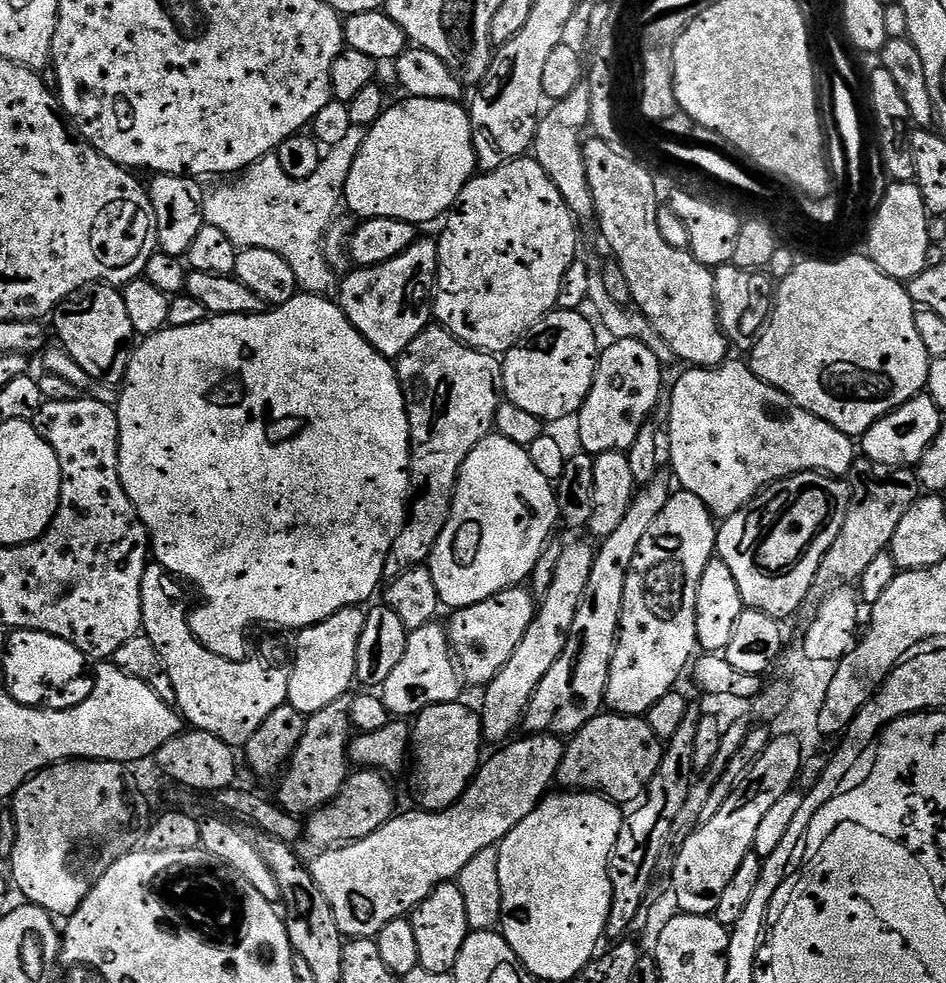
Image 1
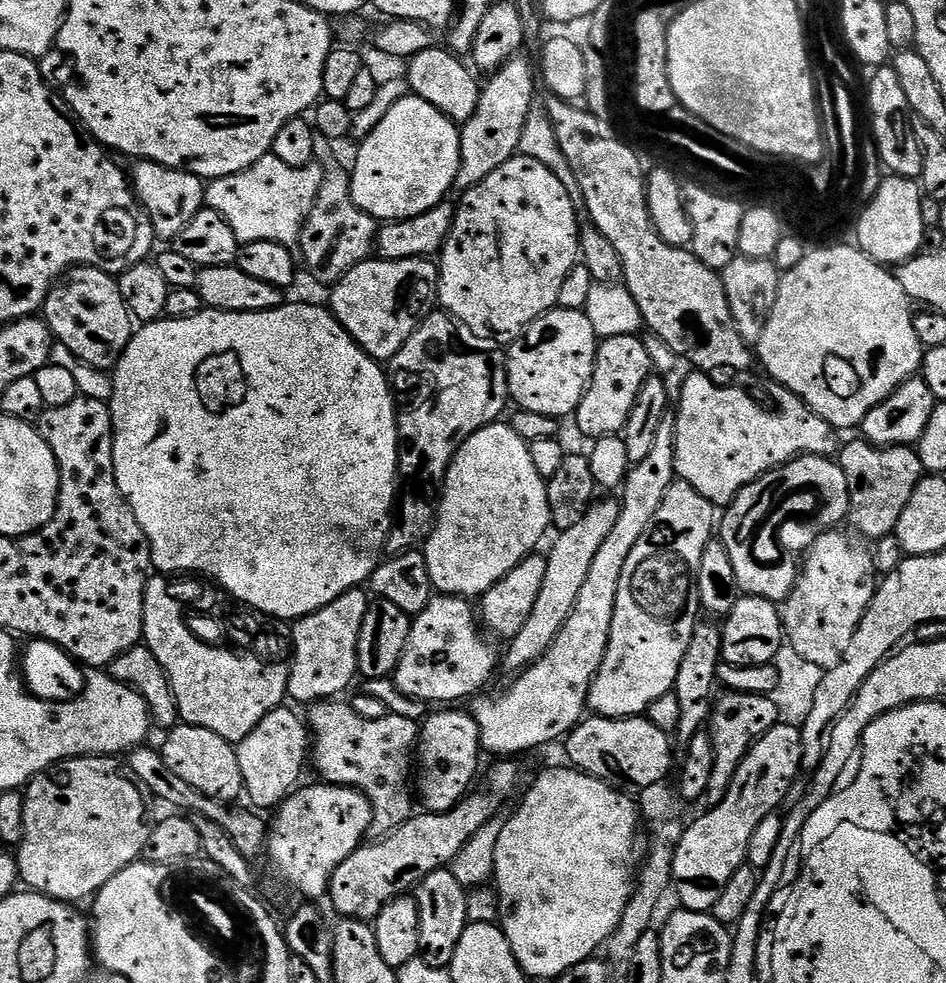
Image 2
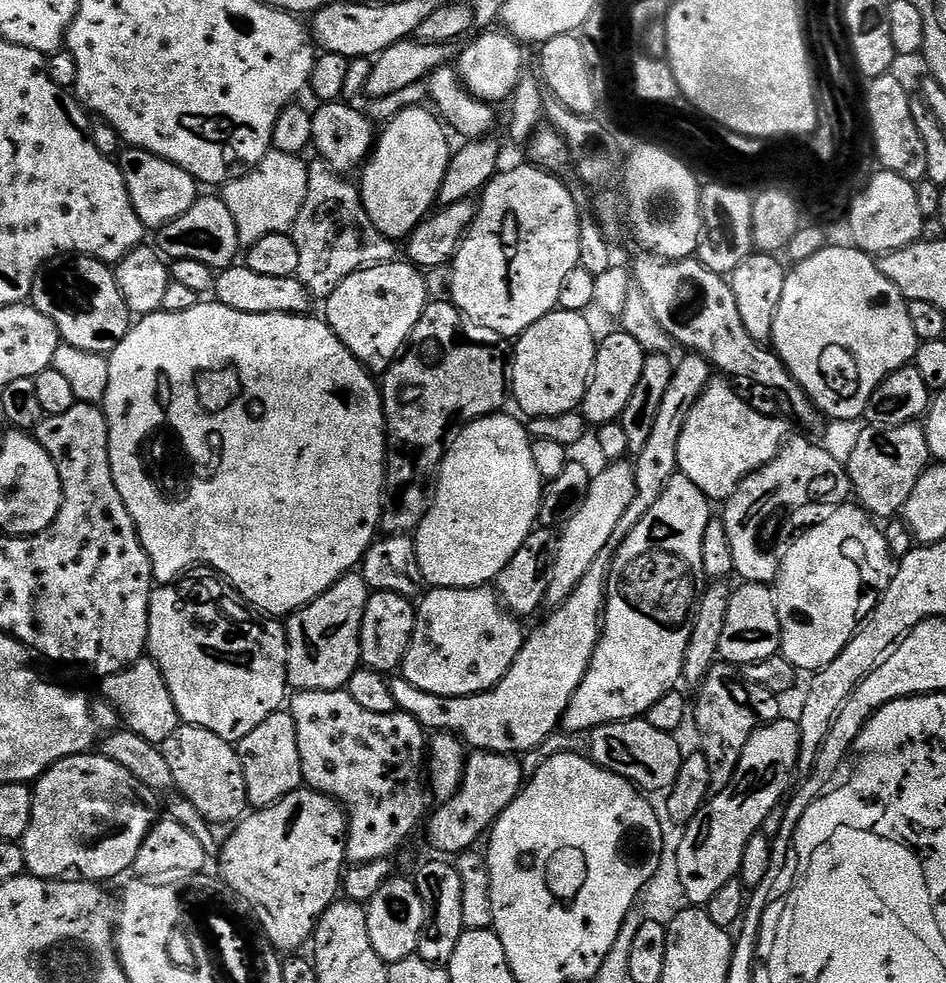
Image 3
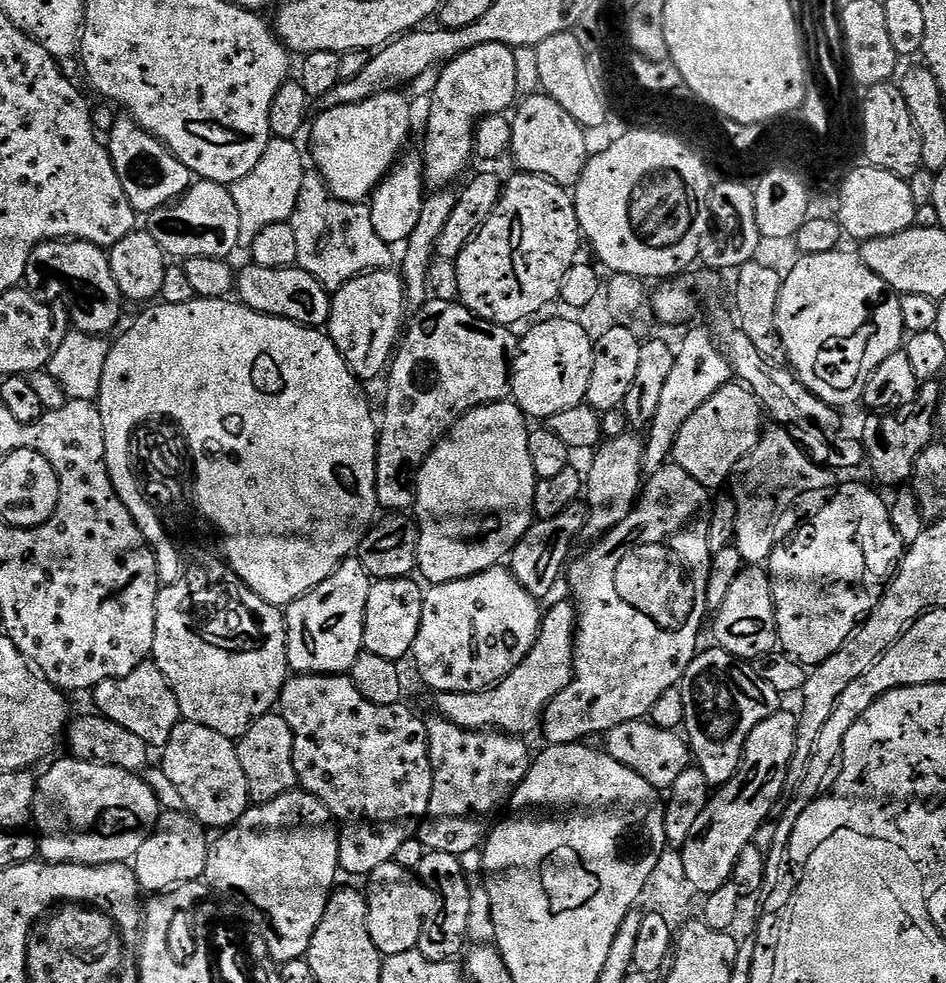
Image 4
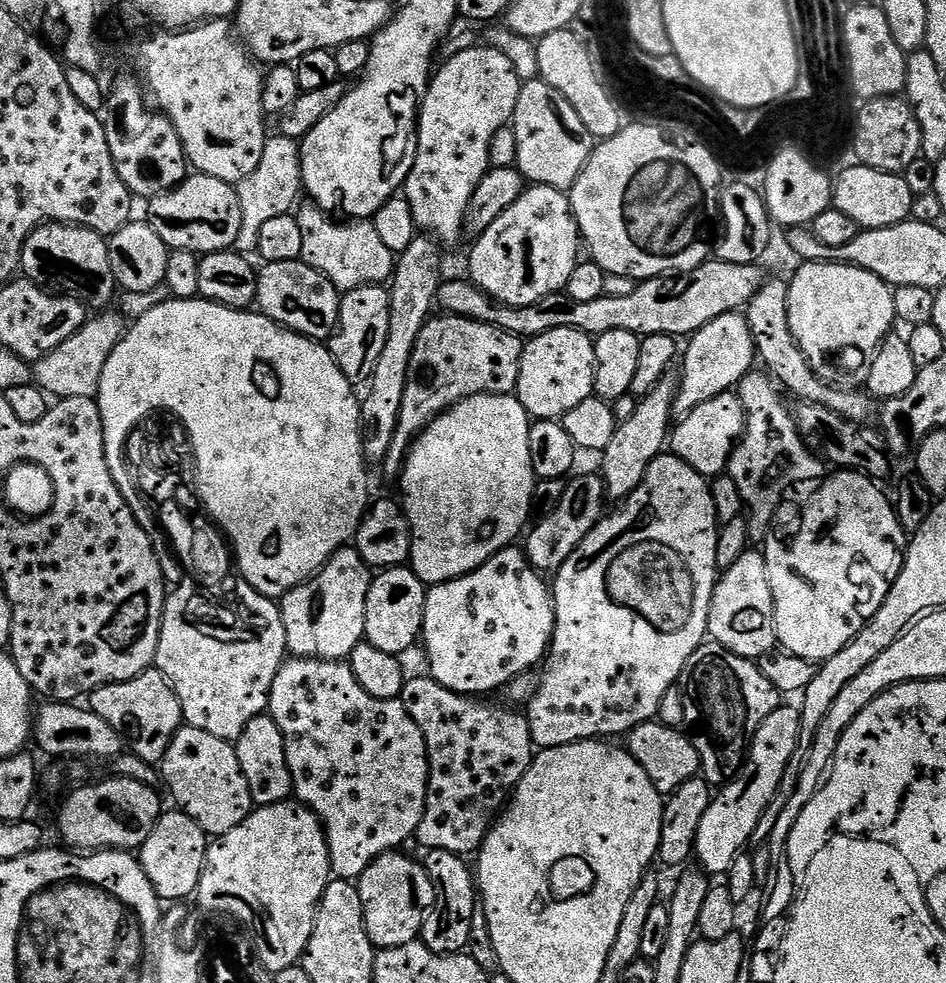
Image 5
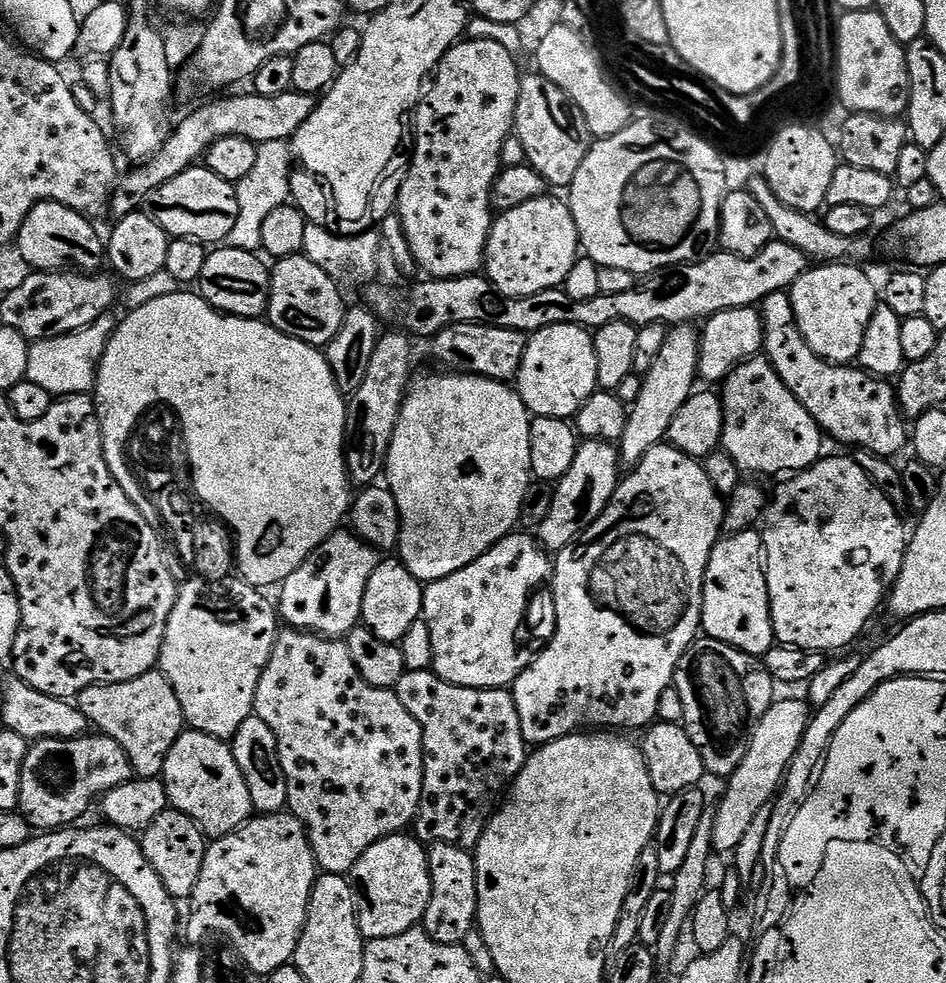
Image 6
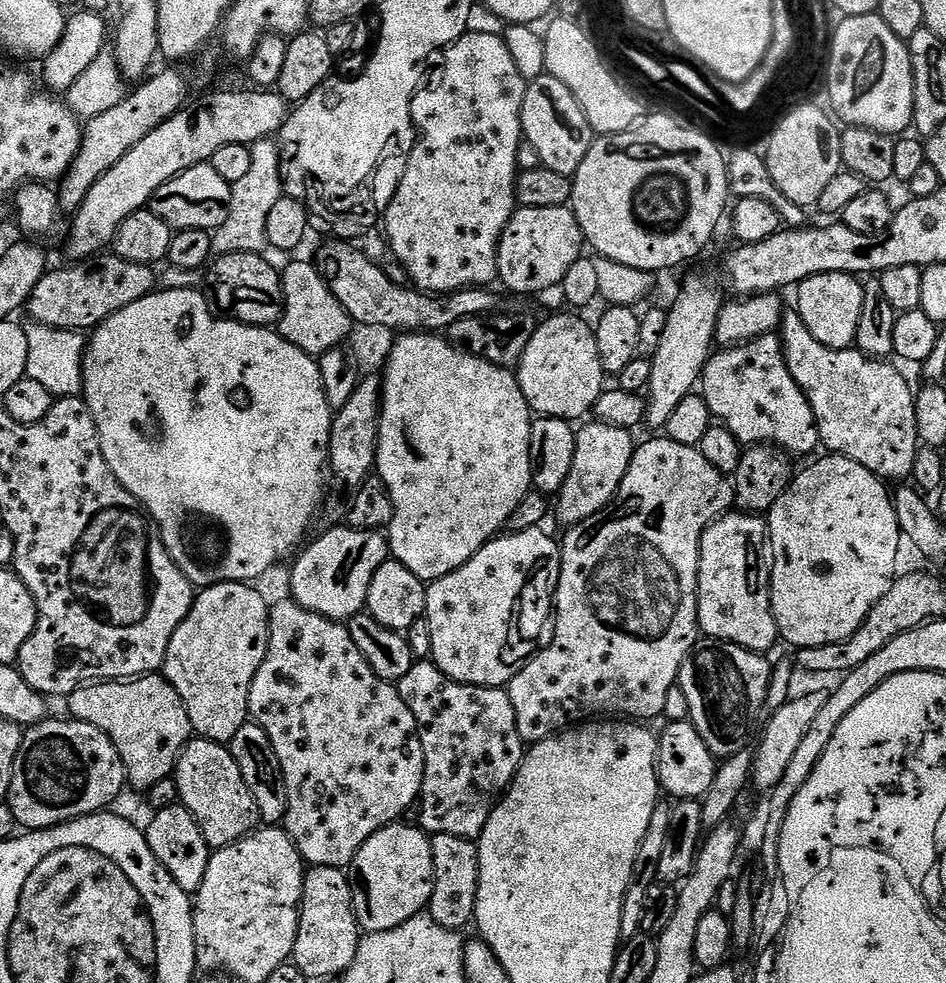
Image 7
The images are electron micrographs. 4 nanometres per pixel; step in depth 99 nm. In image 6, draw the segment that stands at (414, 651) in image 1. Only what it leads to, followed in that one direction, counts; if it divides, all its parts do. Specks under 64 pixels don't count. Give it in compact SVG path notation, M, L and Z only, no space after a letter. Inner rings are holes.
M519 534L503 536L482 558L470 562L470 566L425 587L422 620L425 625L428 623L428 644L432 647L430 668L446 682L463 688L507 689L527 670L528 659L535 657L552 639L556 632L552 597L554 560L533 537L532 540Z

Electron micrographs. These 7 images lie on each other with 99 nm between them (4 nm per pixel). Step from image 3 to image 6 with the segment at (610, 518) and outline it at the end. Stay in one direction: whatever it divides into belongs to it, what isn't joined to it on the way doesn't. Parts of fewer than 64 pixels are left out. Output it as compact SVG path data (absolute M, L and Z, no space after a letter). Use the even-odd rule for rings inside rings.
M677 324L668 328L662 351L650 370L643 373L642 394L638 394L636 401L630 405L626 430L618 442L620 459L625 465L635 466L653 446L667 437L674 414L678 414L678 410L682 410L685 402L692 397L698 383L700 337L701 333L692 324Z

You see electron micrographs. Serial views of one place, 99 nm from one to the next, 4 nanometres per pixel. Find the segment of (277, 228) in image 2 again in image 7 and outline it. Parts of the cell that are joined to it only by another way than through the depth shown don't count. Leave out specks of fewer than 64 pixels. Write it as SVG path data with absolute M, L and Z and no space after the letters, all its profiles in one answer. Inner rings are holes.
M269 138L251 145L251 150L250 167L244 177L232 185L230 218L212 233L212 250L217 257L235 252L263 253L268 248L266 217L284 195L284 184L280 180L280 145Z

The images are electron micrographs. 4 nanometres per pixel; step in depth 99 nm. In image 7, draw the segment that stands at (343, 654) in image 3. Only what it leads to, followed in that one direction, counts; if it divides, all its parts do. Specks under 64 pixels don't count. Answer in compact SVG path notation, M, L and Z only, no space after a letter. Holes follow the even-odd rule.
M332 526L329 532L322 533L306 548L295 557L291 599L306 610L331 620L347 622L353 616L361 615L368 603L370 581L374 579L378 566L390 558L387 535L383 531L367 532L347 526Z

